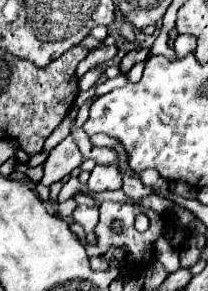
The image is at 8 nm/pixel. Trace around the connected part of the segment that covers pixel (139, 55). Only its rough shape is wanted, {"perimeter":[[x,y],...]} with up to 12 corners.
{"perimeter":[[133,49],[119,65],[127,73],[135,63],[145,61],[149,49]]}

